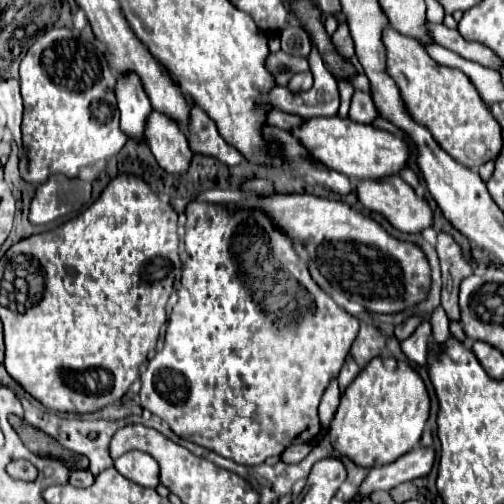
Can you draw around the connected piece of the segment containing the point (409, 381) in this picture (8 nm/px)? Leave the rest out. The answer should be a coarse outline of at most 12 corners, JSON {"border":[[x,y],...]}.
{"border":[[378,355],[330,425],[340,455],[386,465],[420,443],[430,397]]}

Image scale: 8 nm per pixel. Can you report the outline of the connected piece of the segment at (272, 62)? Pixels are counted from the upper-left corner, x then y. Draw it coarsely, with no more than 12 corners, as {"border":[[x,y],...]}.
{"border":[[284,51],[266,57],[266,69],[276,85],[288,85],[304,73],[308,61]]}

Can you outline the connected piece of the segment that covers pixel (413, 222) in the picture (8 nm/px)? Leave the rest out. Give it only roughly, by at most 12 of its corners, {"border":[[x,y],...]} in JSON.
{"border":[[400,179],[358,181],[358,201],[396,229],[432,225],[428,203]]}

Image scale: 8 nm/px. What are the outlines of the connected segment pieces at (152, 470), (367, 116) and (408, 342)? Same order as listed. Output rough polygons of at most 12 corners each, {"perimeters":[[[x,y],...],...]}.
{"perimeters":[[[128,451],[114,467],[142,487],[158,487],[160,467],[144,451]],[[354,91],[350,119],[372,123],[378,117],[370,97]],[[430,321],[404,339],[402,351],[418,365],[428,363]]]}

